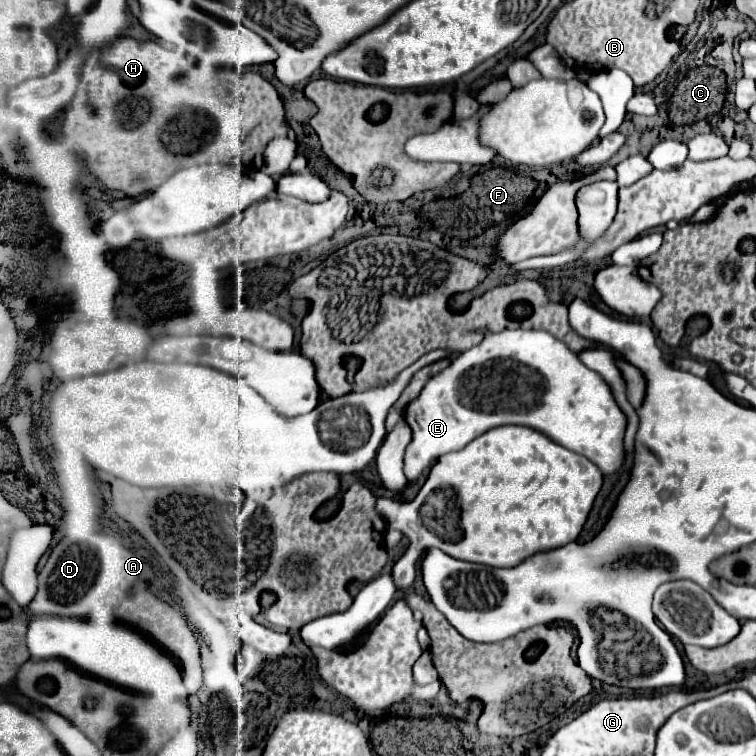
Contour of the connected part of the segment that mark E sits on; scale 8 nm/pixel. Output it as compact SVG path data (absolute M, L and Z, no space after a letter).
M504 330L498 334L488 334L478 346L458 354L444 370L430 376L418 398L406 406L404 418L412 430L412 440L406 446L404 456L404 474L410 482L430 468L442 454L462 450L486 430L506 424L520 424L546 434L564 448L592 460L602 474L616 472L624 462L622 440L626 416L616 406L608 384L600 374L586 368L564 342L544 330Z

